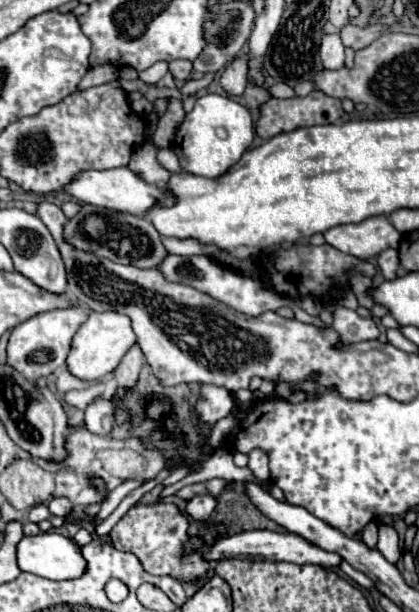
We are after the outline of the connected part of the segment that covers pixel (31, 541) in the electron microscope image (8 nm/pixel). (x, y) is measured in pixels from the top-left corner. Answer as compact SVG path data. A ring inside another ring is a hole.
M59 533L23 537L17 545L17 563L21 571L55 581L81 577L85 571L77 545Z

